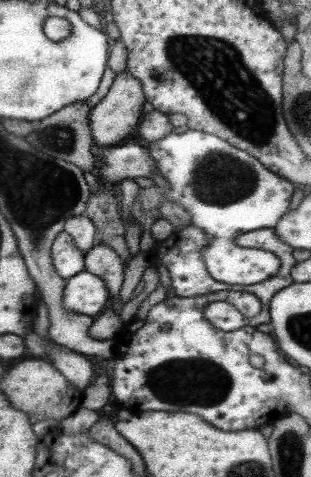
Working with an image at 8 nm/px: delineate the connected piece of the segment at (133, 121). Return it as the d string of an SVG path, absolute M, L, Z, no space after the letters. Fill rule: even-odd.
M125 71L116 73L107 94L89 111L89 132L92 142L99 146L114 146L137 126L142 118L143 103L146 101L137 78Z

